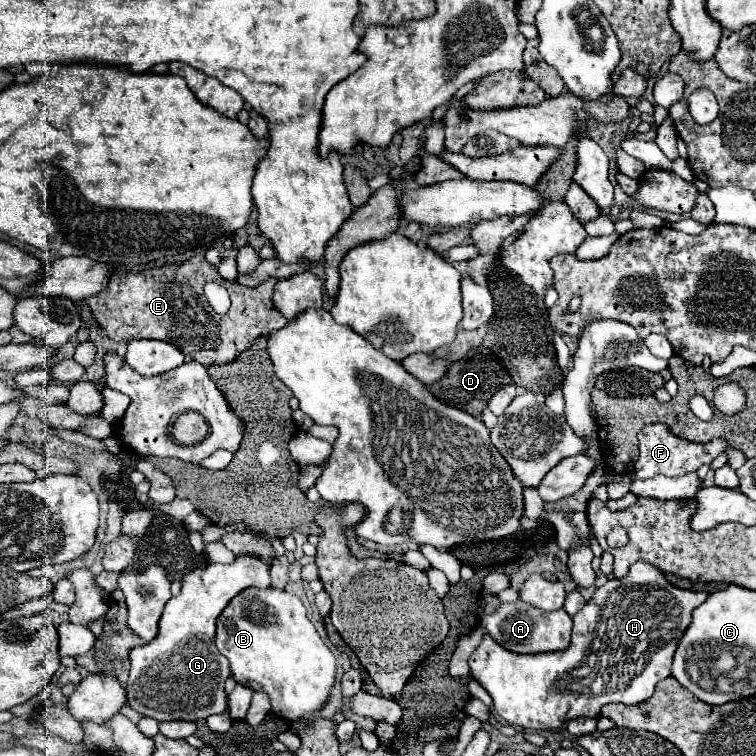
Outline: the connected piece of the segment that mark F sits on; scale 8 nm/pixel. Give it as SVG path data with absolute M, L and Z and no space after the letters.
M649 424L639 432L639 458L631 472L633 478L655 478L657 474L665 476L683 476L695 472L703 464L711 464L721 452L725 452L725 440L711 440L707 444L695 444L689 440L681 440L673 436L663 424Z

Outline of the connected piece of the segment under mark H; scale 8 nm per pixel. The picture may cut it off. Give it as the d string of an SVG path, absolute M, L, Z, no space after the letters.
M643 560L635 562L625 578L609 580L605 586L597 588L593 598L577 612L577 616L573 616L569 648L547 654L513 654L501 648L493 638L485 636L469 660L471 676L493 696L495 710L507 724L529 730L557 730L579 716L597 718L601 708L609 702L639 704L653 696L657 682L671 674L673 654L677 642L691 624L691 612L705 598L707 592L683 590L669 584L663 570L655 564Z

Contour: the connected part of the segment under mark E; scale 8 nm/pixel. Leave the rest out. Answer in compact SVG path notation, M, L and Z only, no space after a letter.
M197 254L193 258L189 258L187 262L181 264L171 264L165 268L153 268L153 270L145 270L143 272L117 272L115 280L111 280L111 284L99 292L99 298L87 298L87 306L91 308L91 314L95 316L95 322L99 324L99 330L115 340L115 342L129 342L129 340L141 340L141 338L153 338L153 340L163 340L169 342L173 346L177 346L185 356L201 362L205 368L211 364L229 364L235 360L235 356L239 356L243 350L247 350L259 336L267 336L271 330L279 330L283 326L287 326L285 316L281 316L279 312L275 312L273 308L273 288L277 284L275 278L269 278L267 282L263 282L257 288L247 288L241 286L239 282L225 282L225 288L231 296L231 308L227 314L215 314L211 306L207 306L207 300L203 296L203 286L207 282L223 282L223 278L219 276L217 268L211 266L203 254Z

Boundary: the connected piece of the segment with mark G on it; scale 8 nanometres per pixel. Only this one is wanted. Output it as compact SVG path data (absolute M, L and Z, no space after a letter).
M239 554L233 564L209 564L205 568L195 568L183 576L181 594L171 598L159 620L159 634L153 642L133 648L131 674L127 684L127 700L133 710L143 716L151 716L159 722L163 720L189 720L201 722L211 714L225 712L225 680L229 676L229 660L215 646L215 620L225 610L225 606L247 588L269 588L271 586L271 562L255 554Z

